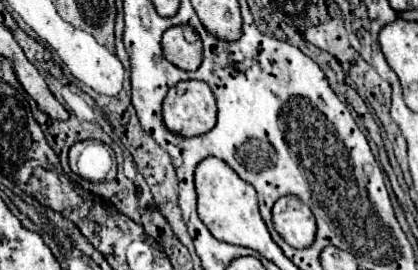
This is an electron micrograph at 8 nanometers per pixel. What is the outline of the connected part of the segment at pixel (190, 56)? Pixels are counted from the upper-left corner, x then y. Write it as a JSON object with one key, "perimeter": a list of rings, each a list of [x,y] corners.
{"perimeter":[[[174,25],[162,35],[164,57],[184,69],[196,71],[202,63],[202,39],[190,25]]]}

